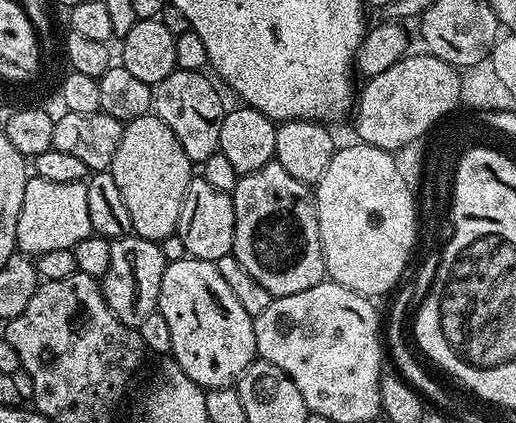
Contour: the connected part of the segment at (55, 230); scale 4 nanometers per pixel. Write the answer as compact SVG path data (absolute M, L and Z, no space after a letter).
M29 176L26 183L26 191L22 199L22 211L18 215L18 227L16 228L16 247L25 255L39 255L46 251L73 250L82 239L93 236L90 223L90 207L86 207L86 195L88 187L84 181L78 183L54 183L50 179Z

